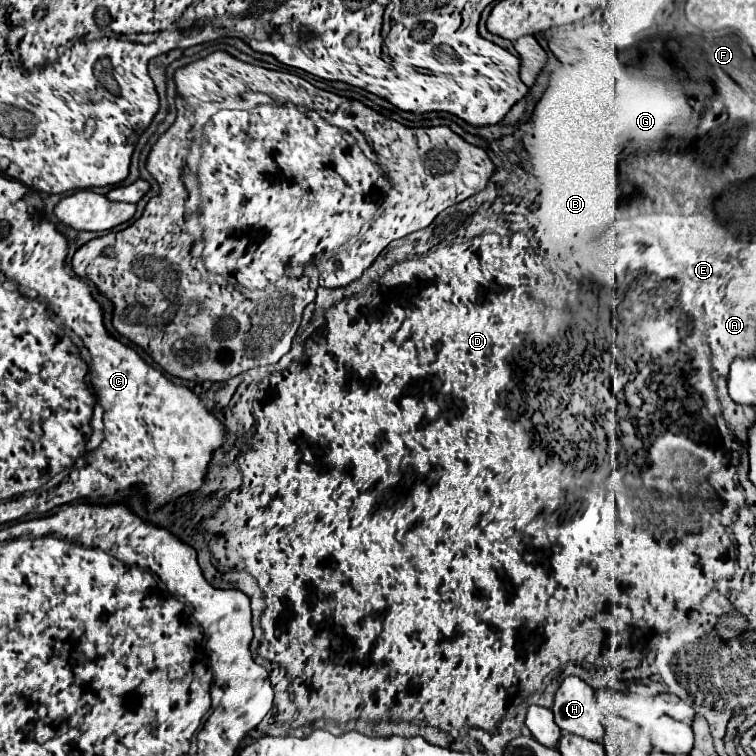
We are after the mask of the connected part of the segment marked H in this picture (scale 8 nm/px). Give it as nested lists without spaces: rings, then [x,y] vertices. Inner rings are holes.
[[[566,677],[560,683],[554,695],[552,713],[554,713],[556,725],[562,731],[568,731],[592,741],[602,741],[604,725],[596,709],[594,689],[586,685],[582,679]]]

